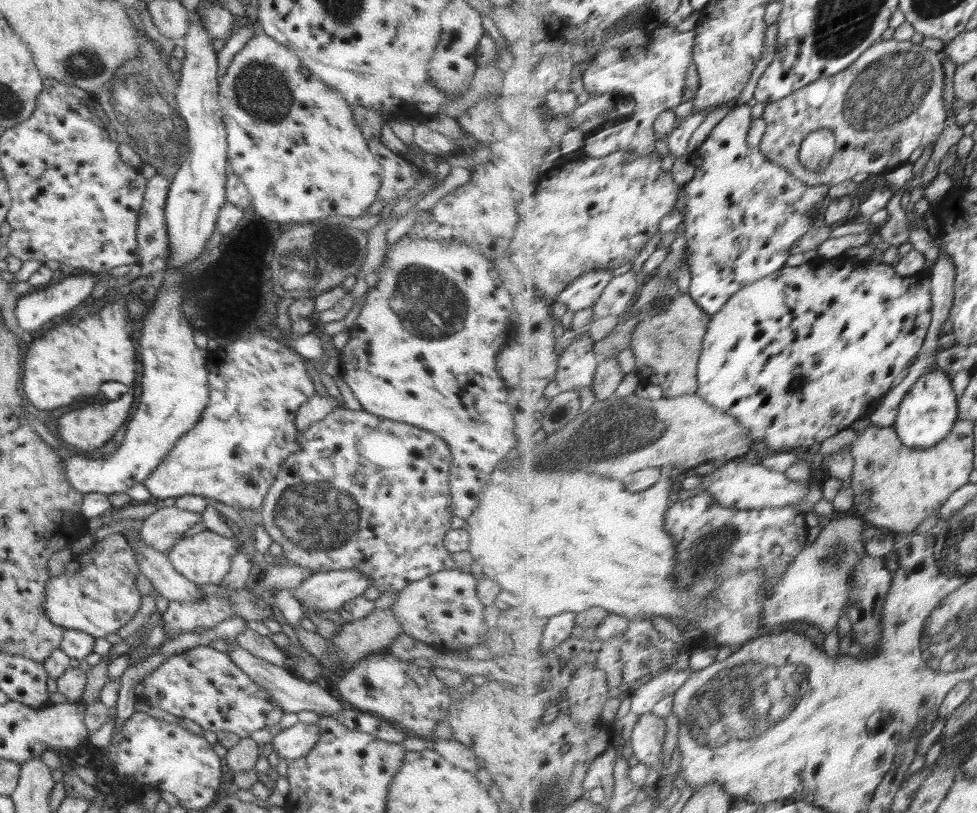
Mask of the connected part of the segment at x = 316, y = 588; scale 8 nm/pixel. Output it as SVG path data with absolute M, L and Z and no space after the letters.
M356 569L317 572L300 582L292 596L304 613L309 612L306 616L339 617L345 604L370 587L368 576Z

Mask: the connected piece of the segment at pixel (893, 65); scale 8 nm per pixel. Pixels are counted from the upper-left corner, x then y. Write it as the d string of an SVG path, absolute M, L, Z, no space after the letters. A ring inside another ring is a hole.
M895 38L882 41L880 44L875 44L874 47L867 50L866 54L862 55L851 67L848 67L846 71L840 72L840 76L834 75L830 77L822 77L820 80L809 84L807 87L801 88L798 92L795 92L791 96L786 97L786 99L780 100L779 102L770 104L767 106L765 113L763 114L763 119L767 123L767 131L763 136L763 141L761 142L761 151L776 164L784 166L787 170L790 170L796 177L804 181L808 186L817 185L827 185L828 187L836 187L840 184L847 183L848 180L856 178L860 173L868 173L868 175L876 174L883 176L899 167L902 167L906 163L909 163L912 154L924 146L927 148L930 144L938 144L944 136L944 132L948 130L948 98L947 98L947 72L944 66L945 54L944 52L934 52L922 47L921 44L914 44L911 41L900 41ZM818 130L834 130L836 134L836 140L838 140L838 147L836 147L836 154L833 158L832 163L824 169L818 169L818 171L810 171L800 163L800 152L802 152L802 144L806 142L806 138L812 134L812 132L817 132Z

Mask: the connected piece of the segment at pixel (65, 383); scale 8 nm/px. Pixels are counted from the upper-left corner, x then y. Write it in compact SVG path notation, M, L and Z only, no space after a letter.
M114 302L96 310L100 312L86 316L84 322L72 326L60 324L28 346L22 386L34 408L70 406L80 396L96 394L100 382L124 382L132 388L136 380L136 356L130 330L126 328L128 310L124 302Z

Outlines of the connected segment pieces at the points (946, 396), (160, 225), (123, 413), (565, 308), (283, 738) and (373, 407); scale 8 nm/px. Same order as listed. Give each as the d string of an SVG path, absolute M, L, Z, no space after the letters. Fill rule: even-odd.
M940 369L928 371L900 405L901 411L895 427L902 442L906 446L918 448L932 448L942 443L959 422L960 401L947 372Z
M170 174L156 175L147 182L137 222L140 276L149 277L152 272L167 268L170 241L165 223L165 202L170 183Z
M132 396L106 402L102 406L90 404L80 410L64 414L60 422L60 436L80 450L94 450L104 446L112 434L124 424L132 406Z
M612 270L590 271L576 279L556 300L555 305L564 316L594 306L614 280Z
M298 722L295 726L290 726L282 732L273 736L273 750L278 752L279 756L285 758L287 762L306 756L320 738L320 728L316 724L304 724Z
M403 234L400 240L387 248L385 254L385 266L380 274L377 275L378 281L374 287L367 289L365 301L362 304L359 316L355 319L354 325L348 329L349 341L343 349L340 350L339 359L342 362L341 378L348 388L352 390L362 408L373 415L384 417L388 420L406 423L422 430L434 433L446 442L452 453L452 464L450 467L450 492L454 503L454 512L456 516L466 520L478 506L481 490L484 488L488 477L492 471L499 465L511 461L519 443L524 440L535 441L540 437L536 430L531 408L527 404L527 397L518 393L514 388L508 388L502 378L496 372L496 356L500 352L500 346L510 338L510 332L517 319L515 308L512 302L514 282L508 273L508 270L499 266L496 268L496 262L488 262L479 252L472 250L466 244L448 244L444 240L412 240L404 238ZM512 392L516 396L510 396L510 404L506 400L506 394Z

